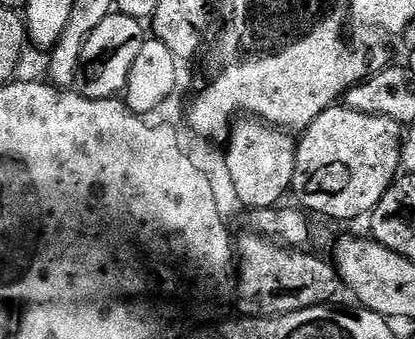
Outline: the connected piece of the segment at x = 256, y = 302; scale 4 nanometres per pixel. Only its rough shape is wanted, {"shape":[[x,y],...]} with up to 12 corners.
{"shape":[[247,232],[237,298],[277,318],[332,301],[338,270]]}

